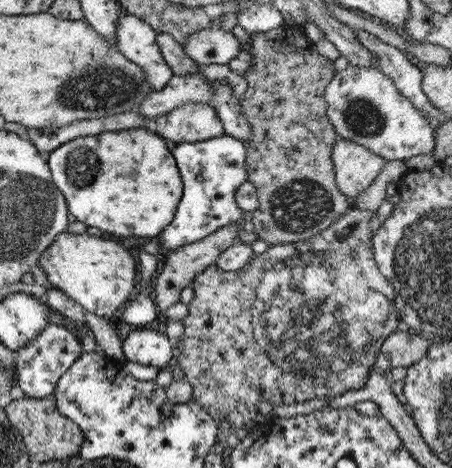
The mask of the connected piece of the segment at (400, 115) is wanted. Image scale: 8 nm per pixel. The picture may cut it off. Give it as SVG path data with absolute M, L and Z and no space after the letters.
M347 66L338 71L326 85L324 102L327 104L326 116L338 138L360 144L387 162L396 164L418 154L429 154L434 148L434 131L430 129L426 117L396 90L388 76L376 68Z

